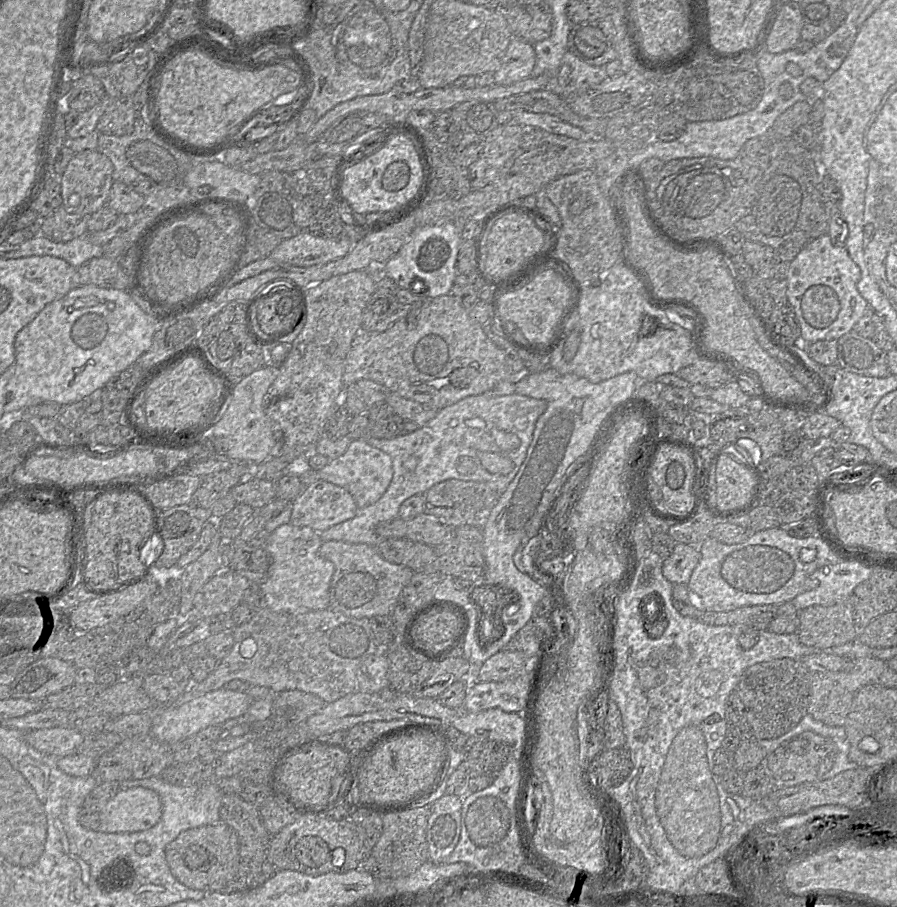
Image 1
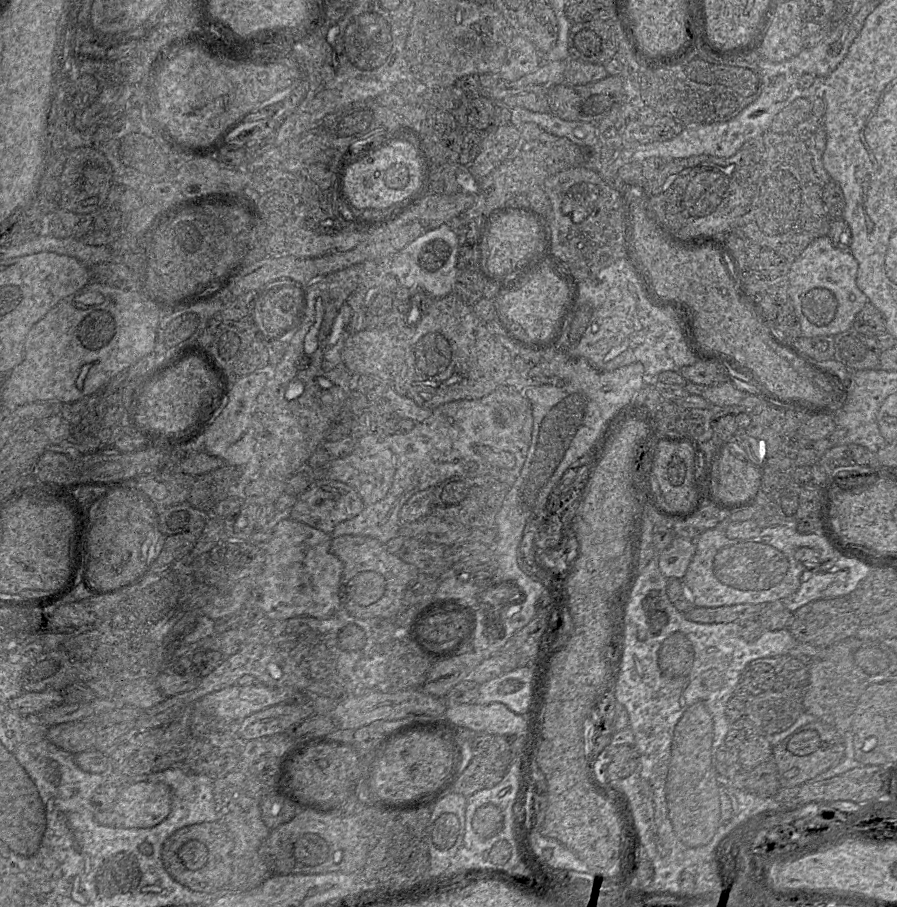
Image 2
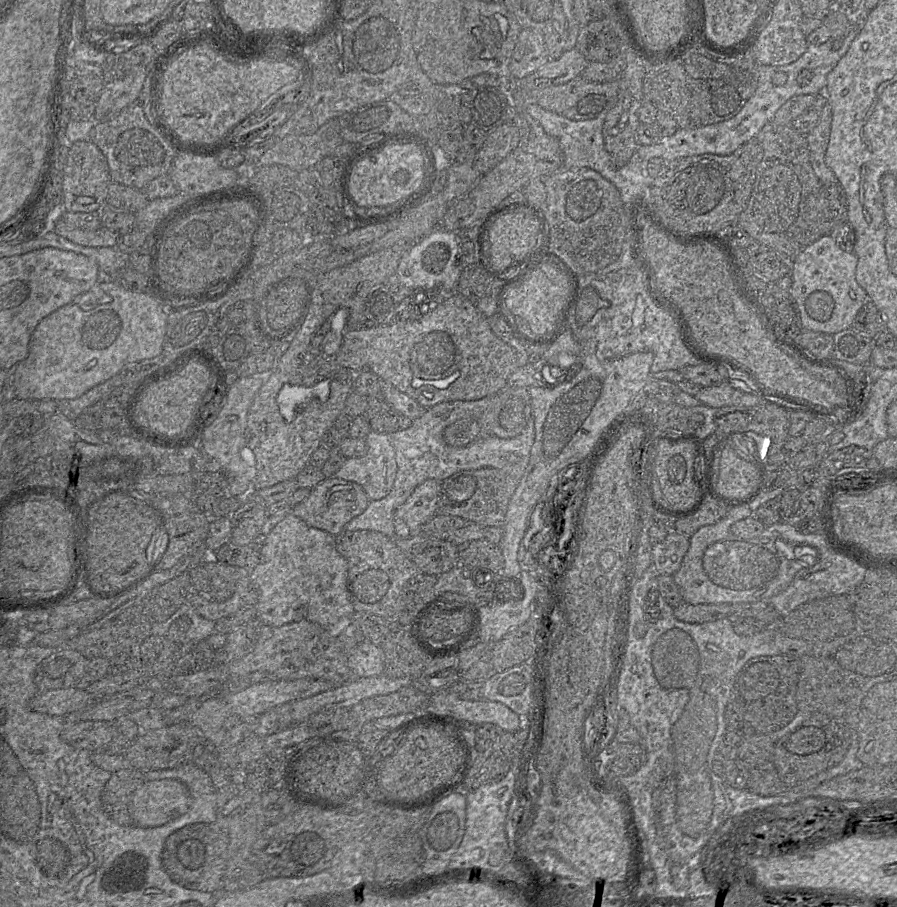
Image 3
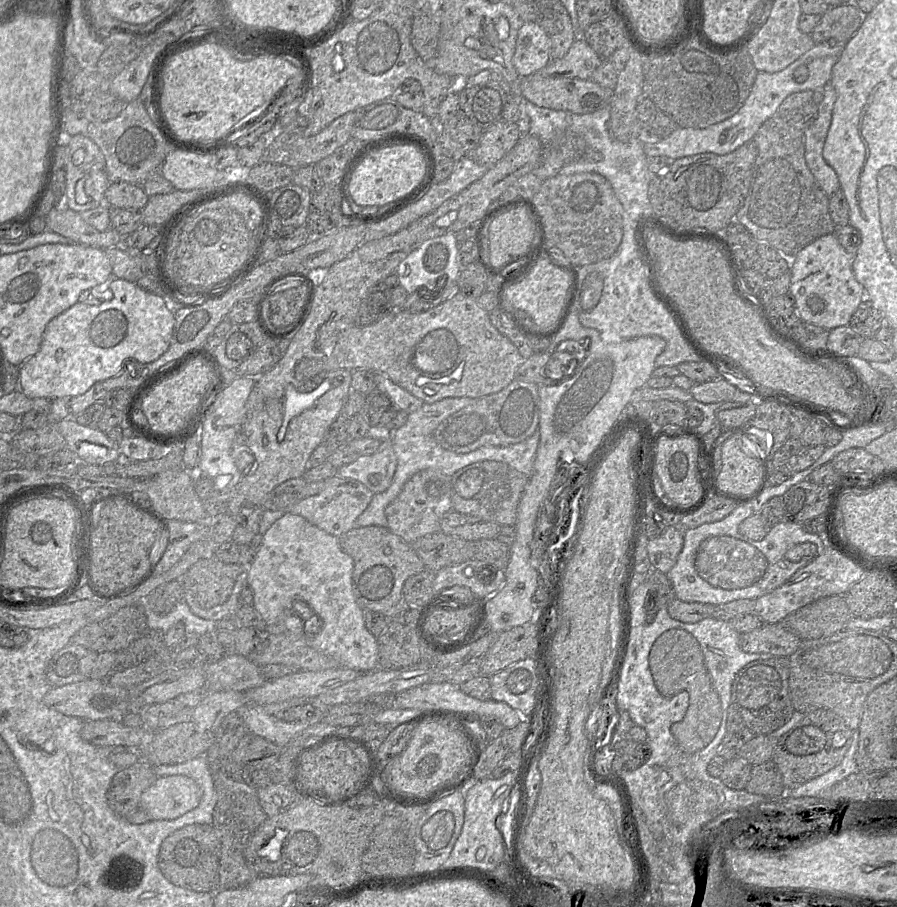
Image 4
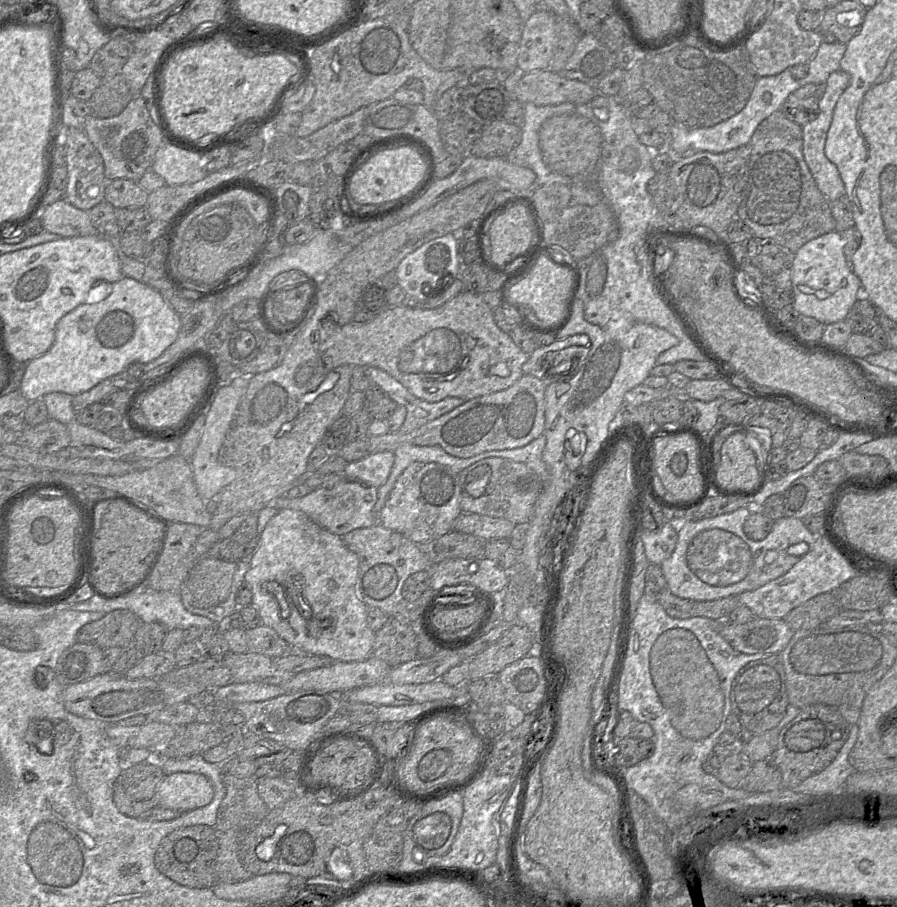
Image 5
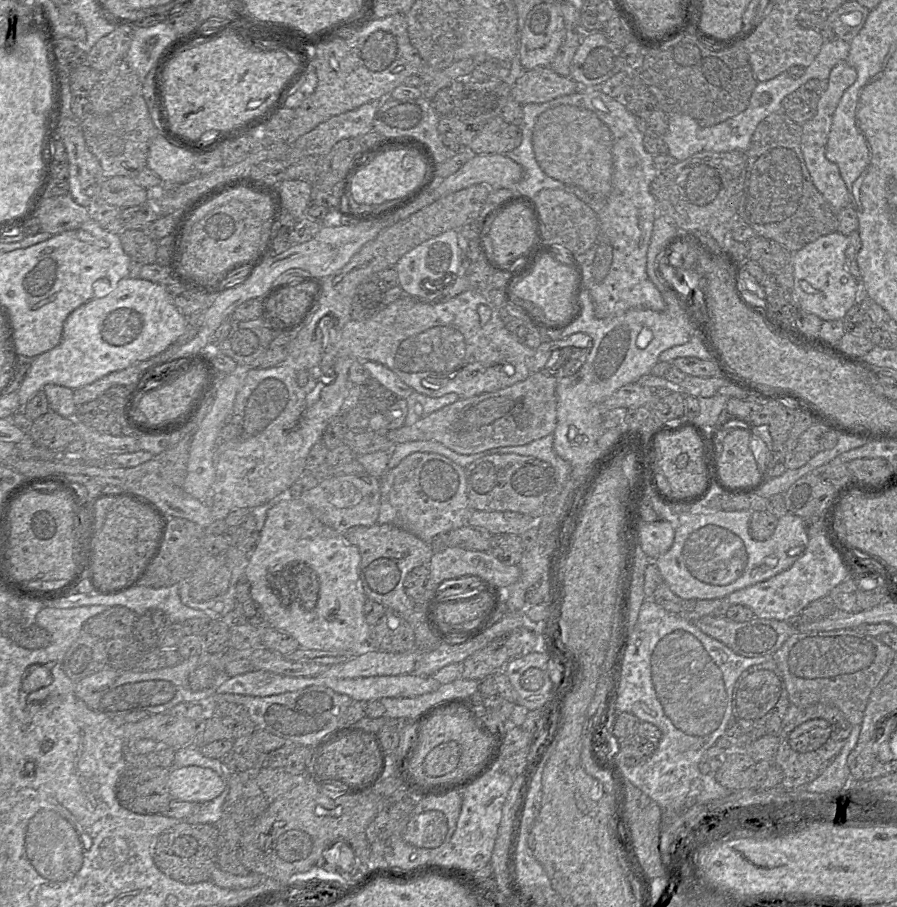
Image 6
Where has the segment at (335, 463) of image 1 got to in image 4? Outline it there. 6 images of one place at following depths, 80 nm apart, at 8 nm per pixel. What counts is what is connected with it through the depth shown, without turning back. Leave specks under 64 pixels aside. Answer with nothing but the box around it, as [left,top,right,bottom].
[337,427,397,494]

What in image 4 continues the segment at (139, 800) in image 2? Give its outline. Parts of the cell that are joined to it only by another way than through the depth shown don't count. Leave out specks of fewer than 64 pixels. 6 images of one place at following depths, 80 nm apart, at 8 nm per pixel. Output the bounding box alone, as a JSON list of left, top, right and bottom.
[140,775,202,820]

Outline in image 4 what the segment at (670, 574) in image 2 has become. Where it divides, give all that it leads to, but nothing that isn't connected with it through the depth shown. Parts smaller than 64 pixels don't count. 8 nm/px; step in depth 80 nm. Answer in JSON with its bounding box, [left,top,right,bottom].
[647,520,683,573]

